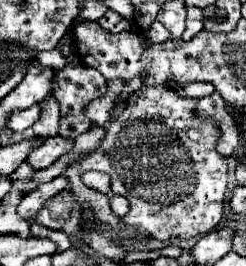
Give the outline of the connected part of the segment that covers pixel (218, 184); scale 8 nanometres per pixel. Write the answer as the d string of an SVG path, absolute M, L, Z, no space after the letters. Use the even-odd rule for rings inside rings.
M124 79L108 81L106 93L84 107L86 117L104 127L106 135L98 149L78 157L62 173L70 177L74 199L84 205L94 225L104 231L122 229L124 225L132 235L146 231L160 241L174 237L188 239L212 231L222 219L222 201L228 185L228 157L216 149L222 137L218 123L196 113L198 99L186 99L166 85L140 87L128 97L122 113L114 117L124 85ZM78 171L102 171L110 175L112 193L124 195L130 201L128 215L112 215L108 197L84 185Z

